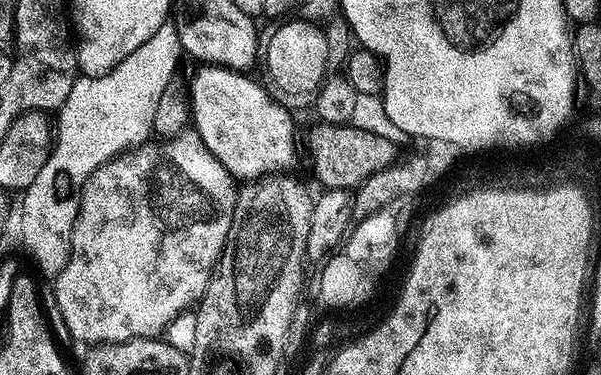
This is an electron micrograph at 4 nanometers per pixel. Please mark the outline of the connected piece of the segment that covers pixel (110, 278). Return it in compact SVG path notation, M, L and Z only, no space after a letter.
M193 128L181 130L178 134L167 137L165 140L147 140L99 166L82 185L82 192L78 200L78 215L68 243L66 267L58 273L57 278L52 282L55 304L64 318L70 338L78 342L101 344L104 342L131 342L134 338L156 338L165 335L168 324L172 324L172 320L176 320L176 316L187 313L191 307L197 304L202 299L202 293L208 288L208 280L212 276L214 266L226 243L228 228L232 228L232 216L234 215L234 205L238 199L238 191L239 187L236 185L234 175L228 172L228 168L224 168L224 164L220 164L220 160L216 160L216 156L212 156L212 152L208 152L204 140L200 140L198 131Z

